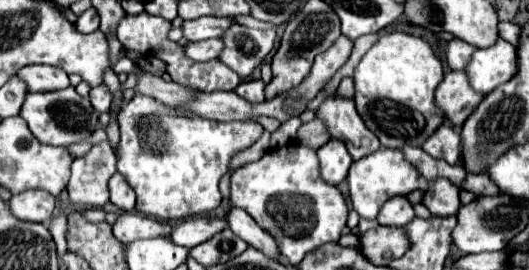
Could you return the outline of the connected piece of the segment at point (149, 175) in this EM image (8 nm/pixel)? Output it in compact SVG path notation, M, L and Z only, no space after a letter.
M136 93L136 97L120 109L118 125L120 125L120 143L116 151L118 157L116 169L136 191L135 211L150 215L158 221L186 219L216 209L222 201L218 183L222 175L228 171L232 157L248 149L252 143L256 143L264 131L262 125L254 121L218 123L200 117L182 117L182 113L174 113L174 109L166 109L166 105L154 101L152 97L142 97L140 93Z

